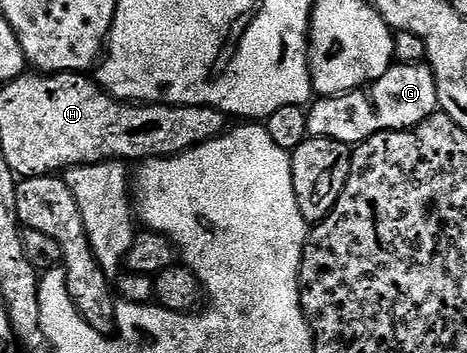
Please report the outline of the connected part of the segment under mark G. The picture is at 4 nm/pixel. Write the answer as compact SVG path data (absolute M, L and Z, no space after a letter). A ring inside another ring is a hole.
M399 62L367 87L316 99L307 113L307 130L311 136L328 136L348 146L358 146L376 132L413 128L428 116L436 115L438 108L439 95L430 67L423 62Z

